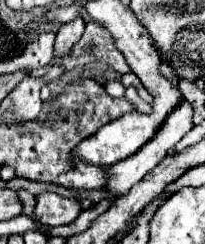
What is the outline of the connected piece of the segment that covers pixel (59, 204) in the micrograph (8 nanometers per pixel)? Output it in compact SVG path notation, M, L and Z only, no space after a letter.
M40 193L36 197L34 217L42 225L68 225L80 215L82 207L76 199L66 199L58 193Z

